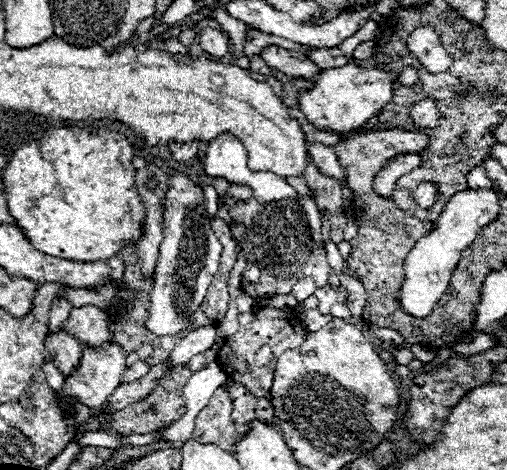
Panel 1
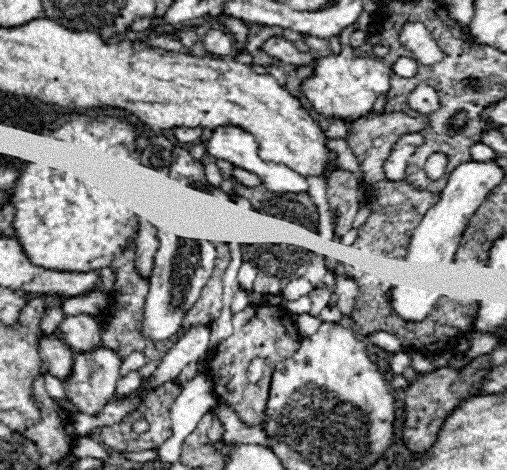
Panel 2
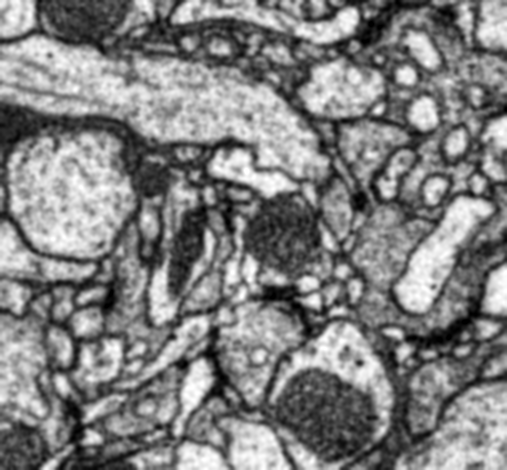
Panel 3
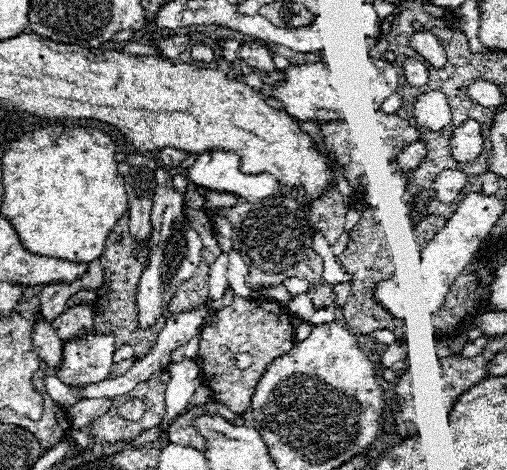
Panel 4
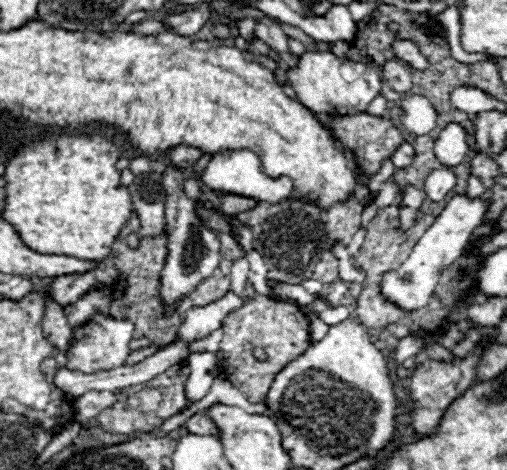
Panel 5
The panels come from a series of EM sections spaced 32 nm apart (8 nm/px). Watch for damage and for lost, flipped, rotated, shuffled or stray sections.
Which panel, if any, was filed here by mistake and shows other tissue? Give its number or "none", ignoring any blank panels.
none

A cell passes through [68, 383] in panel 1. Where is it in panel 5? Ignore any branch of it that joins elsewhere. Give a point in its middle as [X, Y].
[99, 345]

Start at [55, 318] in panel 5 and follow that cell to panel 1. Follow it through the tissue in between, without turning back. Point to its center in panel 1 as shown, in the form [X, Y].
[62, 349]

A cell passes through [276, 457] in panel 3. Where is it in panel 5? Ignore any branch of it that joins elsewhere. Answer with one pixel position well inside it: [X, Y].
[252, 442]

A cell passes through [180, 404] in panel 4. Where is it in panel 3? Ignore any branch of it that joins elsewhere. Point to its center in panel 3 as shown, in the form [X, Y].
[202, 374]

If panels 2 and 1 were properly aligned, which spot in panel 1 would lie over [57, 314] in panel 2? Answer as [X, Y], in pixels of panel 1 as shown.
[67, 303]

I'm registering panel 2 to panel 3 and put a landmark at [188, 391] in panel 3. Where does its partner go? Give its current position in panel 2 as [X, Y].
[181, 413]

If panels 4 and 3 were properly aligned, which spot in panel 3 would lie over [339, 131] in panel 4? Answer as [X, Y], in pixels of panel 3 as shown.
[350, 128]

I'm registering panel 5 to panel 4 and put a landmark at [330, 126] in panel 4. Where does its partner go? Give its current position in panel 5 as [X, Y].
[345, 124]

